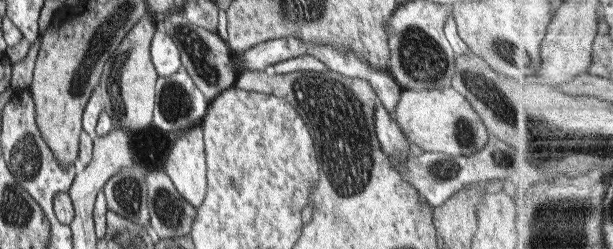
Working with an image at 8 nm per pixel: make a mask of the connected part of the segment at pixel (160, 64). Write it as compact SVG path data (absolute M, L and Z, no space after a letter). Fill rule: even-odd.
M158 24L151 42L151 61L160 77L168 77L182 67L179 50L172 40Z

